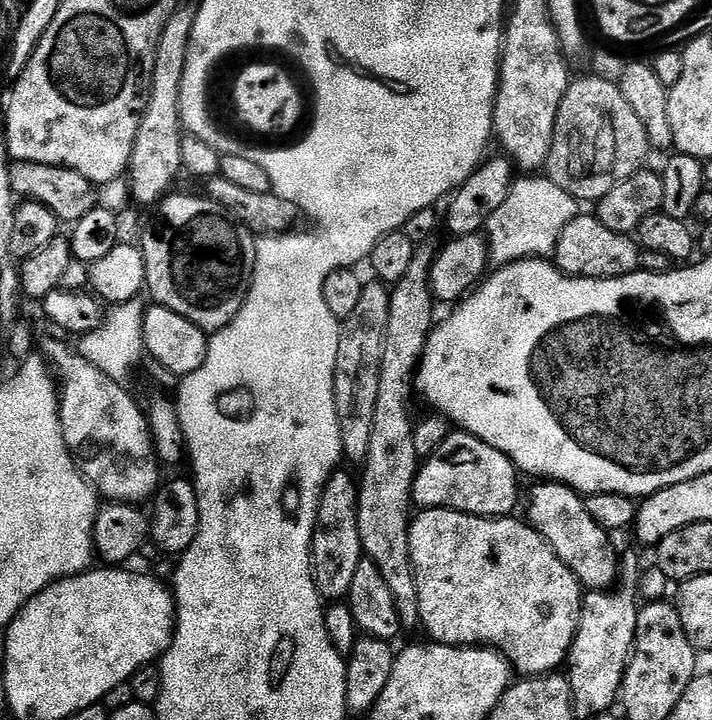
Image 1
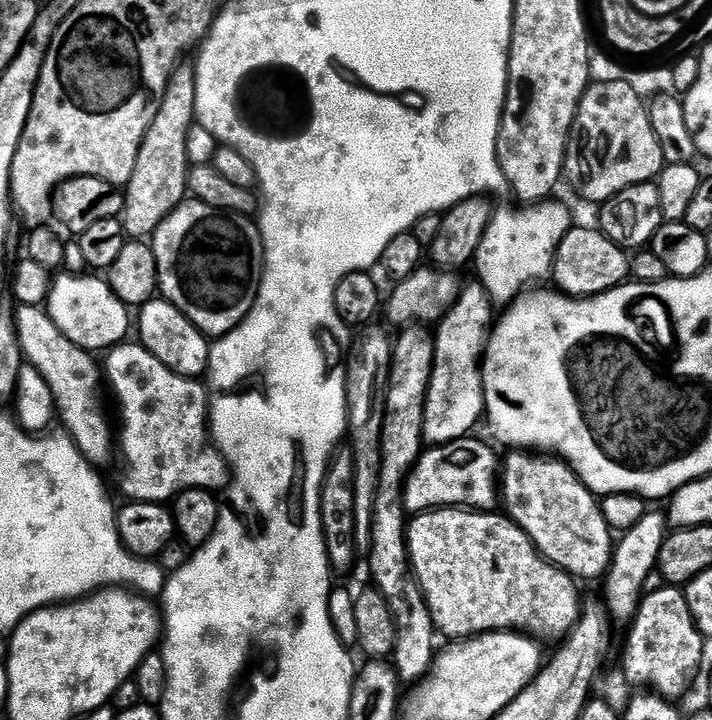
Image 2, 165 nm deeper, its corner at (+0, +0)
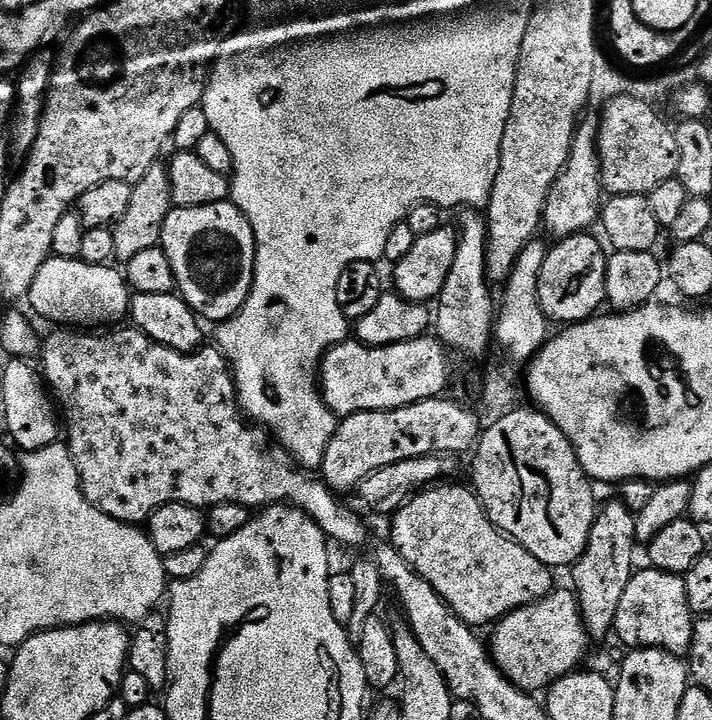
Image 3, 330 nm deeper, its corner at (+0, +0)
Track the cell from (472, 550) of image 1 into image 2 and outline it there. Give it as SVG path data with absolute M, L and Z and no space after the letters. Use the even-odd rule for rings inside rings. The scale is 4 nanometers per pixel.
M457 506L422 512L407 521L410 568L424 593L437 633L441 637L471 638L485 630L527 630L536 634L539 628L571 628L582 603L582 596L576 593L577 581L544 559L532 539L507 515L496 514L492 510L465 510Z

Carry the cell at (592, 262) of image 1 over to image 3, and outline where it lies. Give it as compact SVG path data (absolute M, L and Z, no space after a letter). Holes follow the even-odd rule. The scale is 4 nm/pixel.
M577 234L563 237L559 242L548 248L546 262L542 262L542 274L538 278L538 302L542 306L545 316L557 325L567 326L579 324L582 320L590 320L605 307L606 266L608 256L604 252L605 245L599 239L588 236L592 234Z

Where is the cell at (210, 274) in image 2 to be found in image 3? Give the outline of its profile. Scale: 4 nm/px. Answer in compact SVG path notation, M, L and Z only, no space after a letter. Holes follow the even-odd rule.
M225 202L193 208L173 207L162 226L159 247L170 258L176 292L201 321L232 319L246 301L254 282L256 239L250 222L237 204Z

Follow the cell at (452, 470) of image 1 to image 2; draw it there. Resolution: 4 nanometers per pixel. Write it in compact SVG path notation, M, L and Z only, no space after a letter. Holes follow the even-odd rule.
M463 438L452 440L448 444L437 444L421 455L406 477L405 513L419 514L437 508L457 506L465 510L492 510L497 507L498 456L496 460L495 454L482 441L472 439Z

